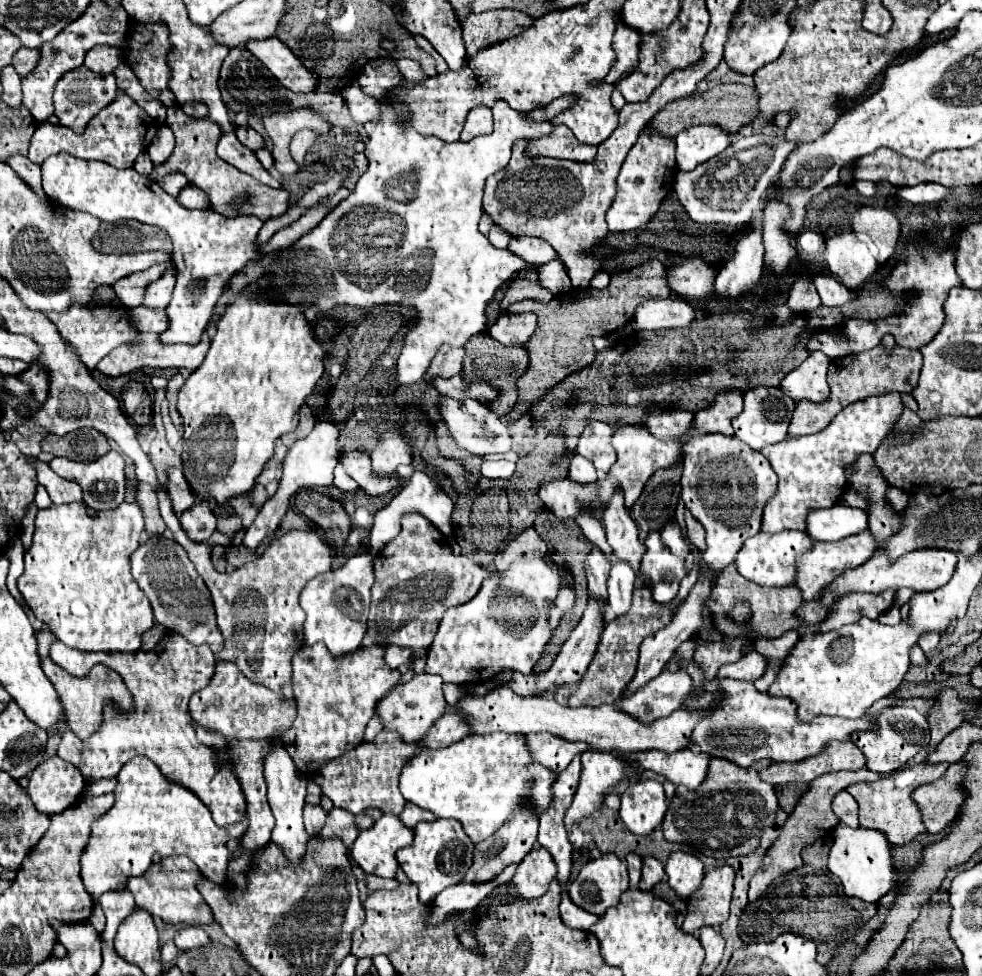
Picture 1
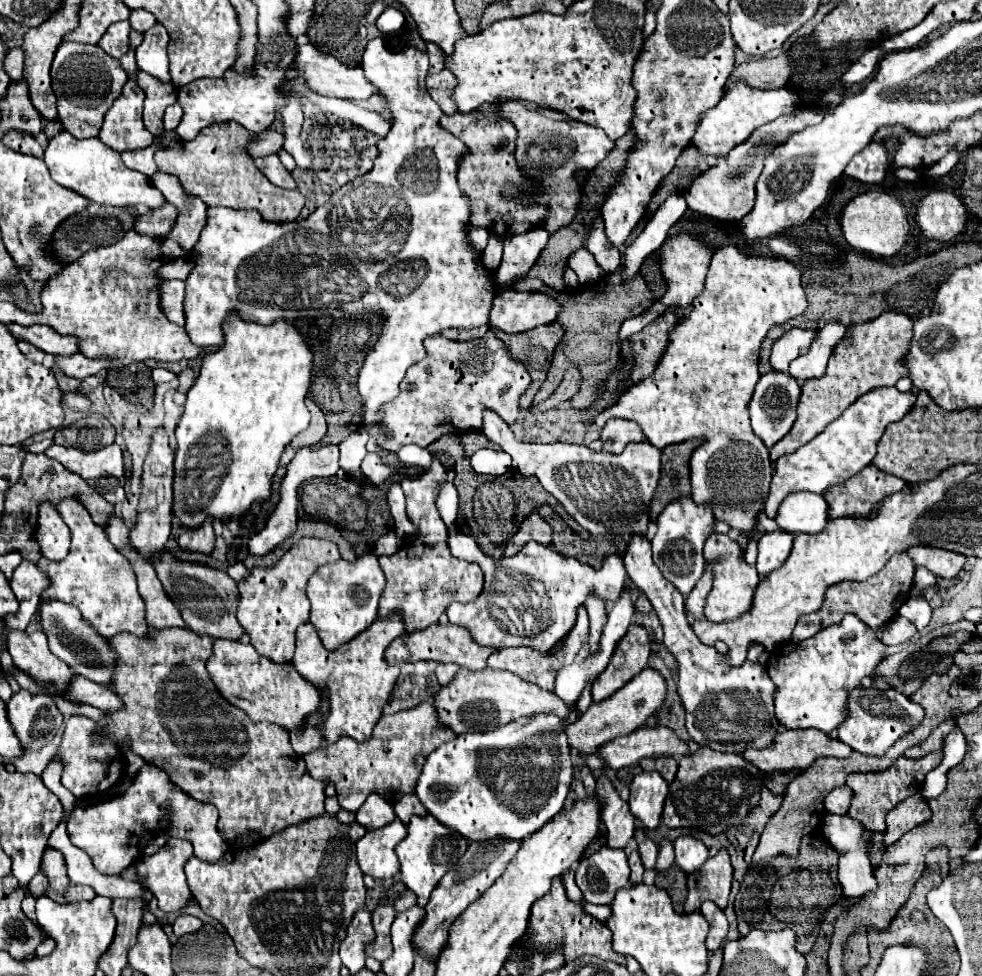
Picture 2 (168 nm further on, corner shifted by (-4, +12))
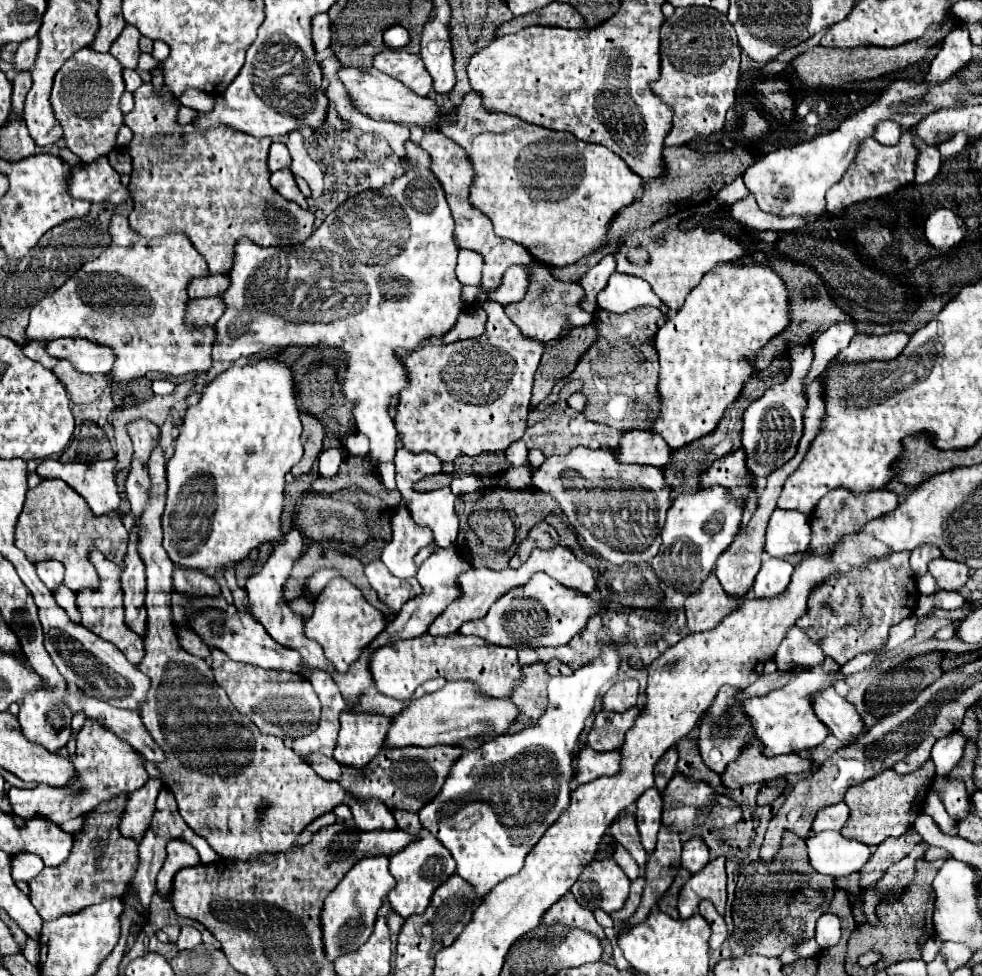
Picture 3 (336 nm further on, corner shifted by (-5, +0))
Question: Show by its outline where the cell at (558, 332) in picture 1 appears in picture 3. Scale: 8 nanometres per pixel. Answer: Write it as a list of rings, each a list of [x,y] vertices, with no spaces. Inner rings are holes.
[[[640,306],[624,314],[596,310],[592,324],[598,330],[598,338],[582,354],[582,360],[578,360],[576,370],[552,388],[550,396],[544,402],[540,402],[538,410],[556,404],[562,386],[578,378],[584,382],[586,420],[608,424],[616,430],[632,430],[632,428],[648,430],[648,420],[656,416],[658,364],[656,364],[656,350],[650,344],[646,344],[646,340],[650,340],[656,334],[658,320],[664,320],[664,314],[650,306]]]

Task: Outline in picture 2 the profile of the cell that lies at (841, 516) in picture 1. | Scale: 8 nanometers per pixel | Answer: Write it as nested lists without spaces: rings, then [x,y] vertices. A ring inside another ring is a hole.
[[[793,492],[779,506],[775,520],[783,532],[817,534],[827,524],[827,504],[819,494]]]

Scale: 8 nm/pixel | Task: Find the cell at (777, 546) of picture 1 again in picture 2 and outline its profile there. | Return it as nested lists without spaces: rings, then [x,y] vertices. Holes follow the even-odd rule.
[[[775,530],[775,532],[765,532],[761,538],[759,538],[759,556],[757,556],[757,572],[767,576],[769,572],[777,570],[789,556],[791,552],[791,542],[793,542],[793,534],[789,532],[781,532],[781,530]]]

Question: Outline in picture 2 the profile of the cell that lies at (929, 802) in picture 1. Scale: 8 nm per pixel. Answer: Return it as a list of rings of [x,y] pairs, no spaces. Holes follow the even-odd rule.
[[[921,792],[909,796],[905,802],[901,802],[897,808],[893,808],[887,814],[887,830],[883,836],[883,844],[885,846],[895,844],[903,834],[927,822],[929,818],[931,818],[931,810],[927,808],[927,802],[923,800]]]

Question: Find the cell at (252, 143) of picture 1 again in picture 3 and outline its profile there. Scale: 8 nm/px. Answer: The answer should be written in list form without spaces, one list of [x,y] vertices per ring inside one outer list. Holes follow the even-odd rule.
[[[272,142],[270,154],[268,154],[268,168],[270,168],[270,172],[282,170],[282,168],[288,168],[288,166],[290,166],[290,152],[288,152],[286,144]]]

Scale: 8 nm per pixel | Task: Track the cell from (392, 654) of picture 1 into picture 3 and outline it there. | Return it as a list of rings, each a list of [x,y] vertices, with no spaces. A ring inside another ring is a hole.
[[[458,632],[448,636],[422,634],[412,640],[398,640],[378,648],[372,656],[370,672],[378,690],[396,700],[408,700],[420,684],[438,676],[446,680],[476,680],[490,696],[510,696],[512,680],[520,676],[520,662],[516,650],[492,646],[478,636],[464,636]]]

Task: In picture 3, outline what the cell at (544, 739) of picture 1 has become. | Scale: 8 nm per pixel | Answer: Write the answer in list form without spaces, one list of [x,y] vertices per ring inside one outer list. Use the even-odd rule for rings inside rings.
[[[632,706],[624,712],[608,712],[600,710],[596,714],[594,726],[588,734],[588,746],[598,752],[618,750],[624,744],[626,732],[634,726],[636,718],[640,716],[640,708]]]

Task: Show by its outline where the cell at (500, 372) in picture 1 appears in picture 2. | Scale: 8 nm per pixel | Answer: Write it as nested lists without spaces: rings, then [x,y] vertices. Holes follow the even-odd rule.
[[[557,322],[533,328],[523,334],[505,334],[497,328],[493,328],[493,330],[507,344],[511,356],[515,356],[517,360],[521,360],[527,366],[527,370],[533,378],[531,386],[521,396],[521,408],[529,408],[533,402],[533,396],[537,394],[537,390],[543,386],[543,382],[547,378],[547,370],[551,366],[551,356],[555,352],[555,346],[563,338],[565,330]]]

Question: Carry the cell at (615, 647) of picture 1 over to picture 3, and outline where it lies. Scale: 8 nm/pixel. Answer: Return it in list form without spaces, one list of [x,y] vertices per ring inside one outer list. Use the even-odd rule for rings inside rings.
[[[628,678],[624,682],[616,682],[602,696],[602,706],[604,706],[604,710],[622,712],[622,710],[628,710],[630,706],[634,706],[636,698],[638,698],[638,680]]]

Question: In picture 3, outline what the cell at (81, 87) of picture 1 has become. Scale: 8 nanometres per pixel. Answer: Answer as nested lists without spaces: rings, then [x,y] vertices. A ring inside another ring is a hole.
[[[82,48],[58,70],[50,102],[58,122],[64,128],[64,140],[68,148],[80,160],[92,162],[96,160],[96,156],[106,156],[116,146],[116,128],[120,128],[120,124],[124,122],[120,110],[122,92],[122,66],[110,54],[100,54],[92,48]]]

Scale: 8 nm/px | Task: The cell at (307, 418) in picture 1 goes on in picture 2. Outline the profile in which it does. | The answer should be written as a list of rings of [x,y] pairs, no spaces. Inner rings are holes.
[[[307,398],[305,404],[307,404],[307,408],[309,408],[309,412],[311,412],[311,424],[309,424],[309,428],[307,428],[305,432],[301,432],[301,434],[291,442],[293,450],[319,444],[319,442],[323,440],[325,432],[327,432],[327,424],[325,424],[325,416],[323,416],[321,408],[319,408],[311,398]]]

